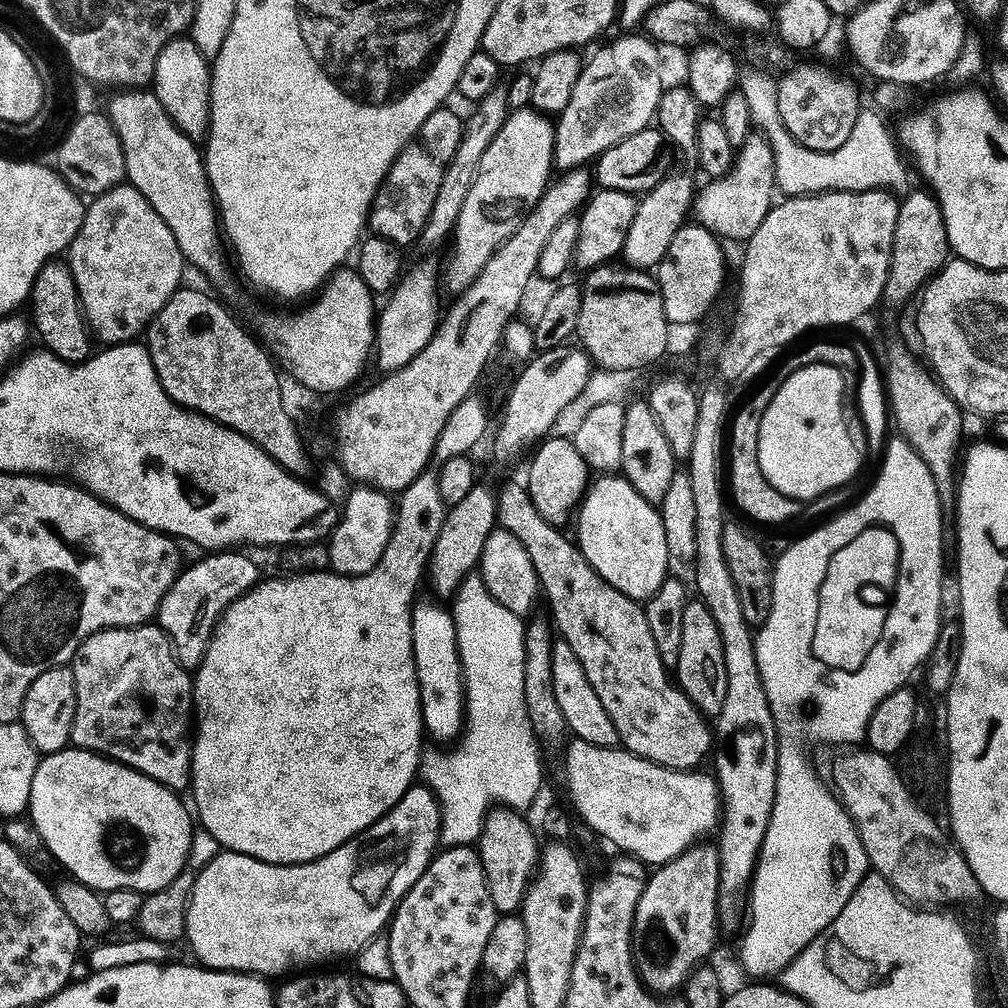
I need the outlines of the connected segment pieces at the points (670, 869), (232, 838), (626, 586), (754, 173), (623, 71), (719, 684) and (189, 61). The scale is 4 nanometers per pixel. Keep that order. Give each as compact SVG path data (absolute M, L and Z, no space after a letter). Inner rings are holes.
M708 842L693 846L672 860L669 864L661 864L656 872L647 877L644 894L636 911L634 921L636 970L645 988L657 997L663 998L671 992L679 993L688 979L701 968L712 956L716 948L716 939L722 935L719 914L720 898L720 850L708 845Z
M430 466L408 487L408 491L403 493L402 523L393 531L386 546L386 554L382 554L382 562L372 571L371 576L337 576L329 570L301 575L288 574L280 578L284 580L265 579L238 602L231 604L224 614L224 619L216 627L206 658L194 676L196 721L190 792L191 795L196 795L194 812L199 823L217 840L221 849L237 852L267 864L309 864L321 860L326 854L362 835L367 828L373 828L390 809L398 806L401 798L417 783L418 773L422 768L426 729L424 712L420 708L420 683L412 641L412 610L417 599L416 591L419 590L420 583L425 583L435 544L445 522L446 505L442 502L442 494L438 490L439 477L439 467Z
M604 474L591 485L576 520L575 543L603 580L631 600L647 602L669 579L670 557L666 530L657 505L646 502L634 486L620 474Z
M759 132L752 133L740 149L736 165L729 175L706 185L693 203L695 221L725 241L744 244L752 240L772 211L776 202L774 192L776 194L778 190L775 158L767 137Z
M628 34L622 37L624 38L600 49L588 64L583 65L572 98L557 119L554 166L561 173L581 169L599 159L602 153L612 149L619 142L644 132L659 113L661 98L666 91L661 49L655 41L642 34Z
M703 602L689 603L682 622L682 654L674 665L678 687L691 698L705 717L716 718L726 704L727 670L722 634ZM680 679L680 680L679 680Z
M191 38L171 40L162 50L156 59L154 91L178 130L189 133L190 124L198 122L200 133L207 133L212 113L212 68Z

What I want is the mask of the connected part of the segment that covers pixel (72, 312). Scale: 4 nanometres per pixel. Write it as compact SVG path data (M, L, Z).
M49 261L39 272L30 297L30 309L32 308L34 318L32 324L35 333L37 330L45 344L43 347L73 366L87 363L94 350L94 342L84 318L77 288L78 284L74 282L72 269L67 263Z

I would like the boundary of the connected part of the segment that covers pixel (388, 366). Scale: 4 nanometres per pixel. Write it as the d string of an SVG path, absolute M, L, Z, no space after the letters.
M420 264L409 271L396 285L394 291L387 297L388 305L384 313L379 313L376 324L376 346L374 349L374 364L381 368L381 373L391 374L401 372L436 336L436 330L441 323L441 313L436 313L436 287L441 287L442 276L436 273L432 264Z

